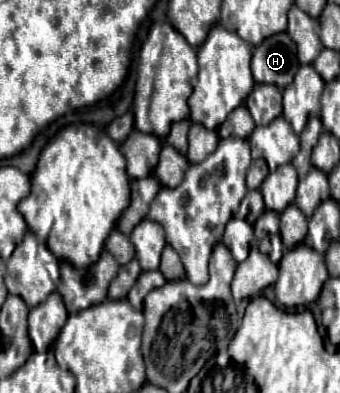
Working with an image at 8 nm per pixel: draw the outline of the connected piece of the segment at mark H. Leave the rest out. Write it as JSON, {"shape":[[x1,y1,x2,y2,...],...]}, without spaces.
{"shape":[[276,33,276,35,264,39,258,47,254,47,254,53,252,53,252,75,254,75,256,83,272,83,272,85,284,89,286,85,292,83,298,67,300,67,300,63,296,59,296,45,288,37,288,33]]}

